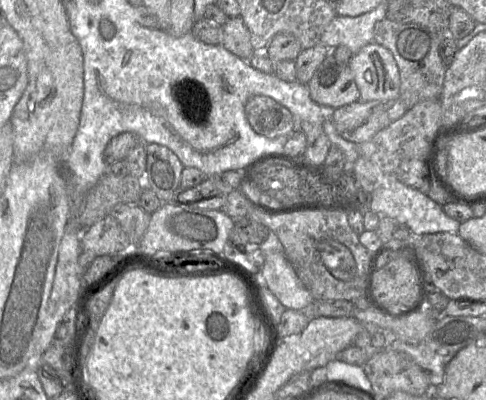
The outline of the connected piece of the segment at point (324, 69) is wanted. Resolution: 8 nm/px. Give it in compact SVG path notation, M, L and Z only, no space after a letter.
M331 52L318 66L307 88L313 101L334 109L360 99L349 65L338 62Z

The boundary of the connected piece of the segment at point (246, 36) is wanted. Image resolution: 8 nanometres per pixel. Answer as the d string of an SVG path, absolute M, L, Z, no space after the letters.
M229 17L221 28L221 45L226 50L244 60L248 60L255 53L250 32L241 17Z

